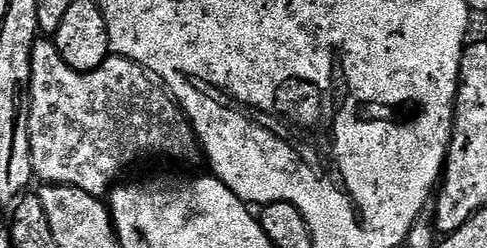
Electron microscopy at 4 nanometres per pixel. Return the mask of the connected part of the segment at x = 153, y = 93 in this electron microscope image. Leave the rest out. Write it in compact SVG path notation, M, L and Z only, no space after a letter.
M39 40L34 44L34 68L30 81L30 136L36 147L34 172L39 179L43 178L43 183L76 186L99 196L105 195L106 186L113 187L119 181L117 178L133 162L149 154L175 158L178 162L190 162L200 154L200 141L194 133L194 123L160 75L152 72L148 66L141 66L131 58L121 56L107 58L95 70L73 70L62 58L57 45L50 40Z

